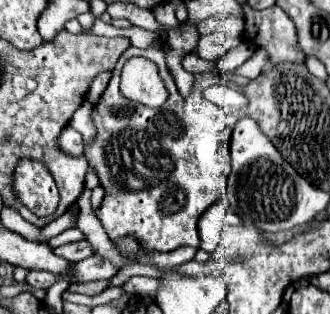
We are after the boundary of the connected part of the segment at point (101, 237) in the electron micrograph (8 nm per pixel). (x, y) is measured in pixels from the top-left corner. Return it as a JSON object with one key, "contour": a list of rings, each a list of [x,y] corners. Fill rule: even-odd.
{"contour":[[[85,188],[81,194],[77,200],[80,211],[78,216],[78,229],[82,229],[86,233],[86,239],[92,243],[92,247],[96,249],[98,255],[102,255],[106,259],[112,259],[114,265],[120,265],[120,267],[130,265],[132,261],[122,261],[118,257],[118,253],[114,253],[112,243],[110,243],[110,239],[108,239],[108,235],[106,235],[100,219],[94,215],[90,202],[91,190]]]}

